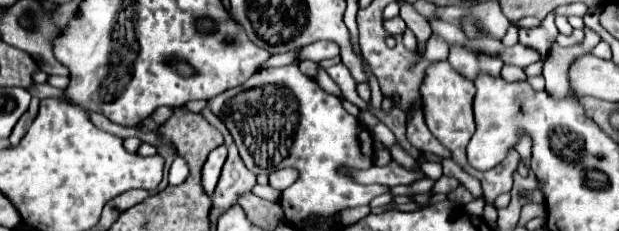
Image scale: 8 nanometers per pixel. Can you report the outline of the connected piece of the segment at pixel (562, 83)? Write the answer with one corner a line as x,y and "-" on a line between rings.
584,27
584,40
573,47
560,47
554,45
548,59
544,61
544,79
546,79
546,91
554,99
564,99
564,93
568,93
568,79
566,71
574,57
592,52
592,47
600,41
600,35
588,27

